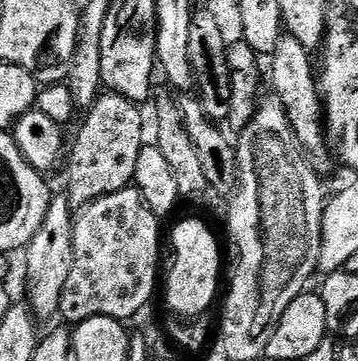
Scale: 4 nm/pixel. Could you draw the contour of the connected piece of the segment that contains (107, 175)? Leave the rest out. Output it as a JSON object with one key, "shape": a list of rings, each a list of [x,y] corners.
{"shape":[[[103,93],[85,112],[86,120],[83,121],[78,136],[75,139],[73,136],[68,147],[68,158],[64,163],[64,194],[71,208],[81,209],[100,197],[108,197],[108,193],[116,193],[133,184],[136,157],[140,157],[144,146],[142,115],[138,111],[141,111],[139,104],[128,101],[128,97]]]}

